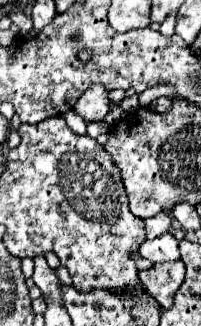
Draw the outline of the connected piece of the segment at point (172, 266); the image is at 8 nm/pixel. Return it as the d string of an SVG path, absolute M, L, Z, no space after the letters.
M181 261L153 265L151 269L141 271L139 279L143 287L159 301L159 305L163 309L169 309L173 305L175 291L181 287L185 279L185 265Z

